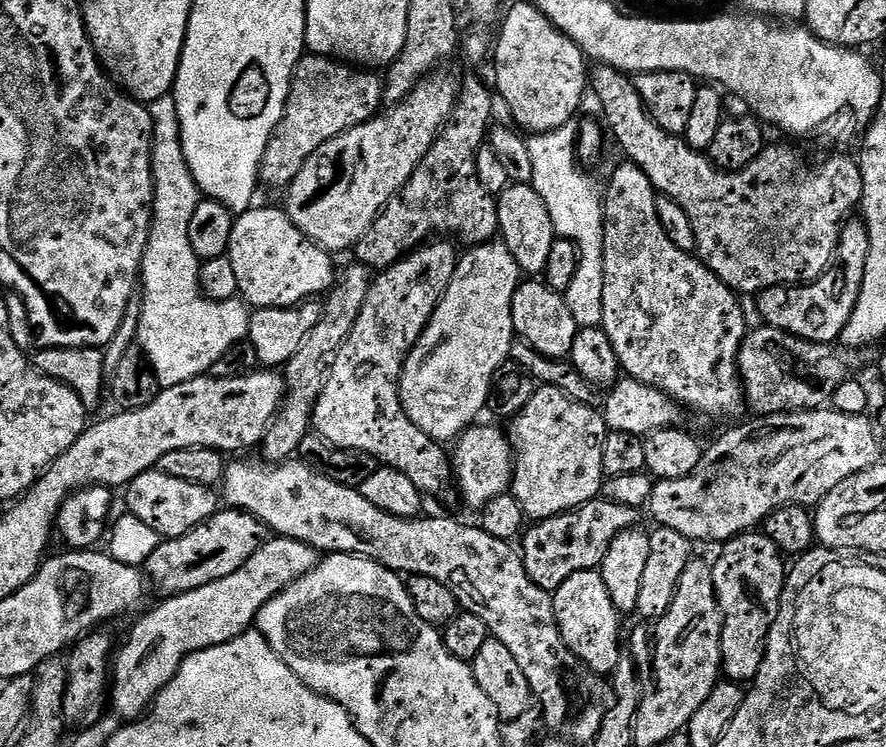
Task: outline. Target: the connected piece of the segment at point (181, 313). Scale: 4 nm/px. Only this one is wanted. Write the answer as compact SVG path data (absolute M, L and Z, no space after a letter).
M169 94L151 101L147 105L152 119L152 229L146 242L144 257L140 263L139 283L144 288L144 297L140 300L140 317L136 320L138 346L146 354L148 365L154 370L156 381L161 389L190 382L194 378L211 373L214 362L230 350L248 334L250 308L243 299L212 300L200 290L200 270L202 261L194 254L194 246L188 241L188 223L198 210L202 198L200 188L186 166L186 154L182 154L182 130L178 122L178 106L175 95Z

